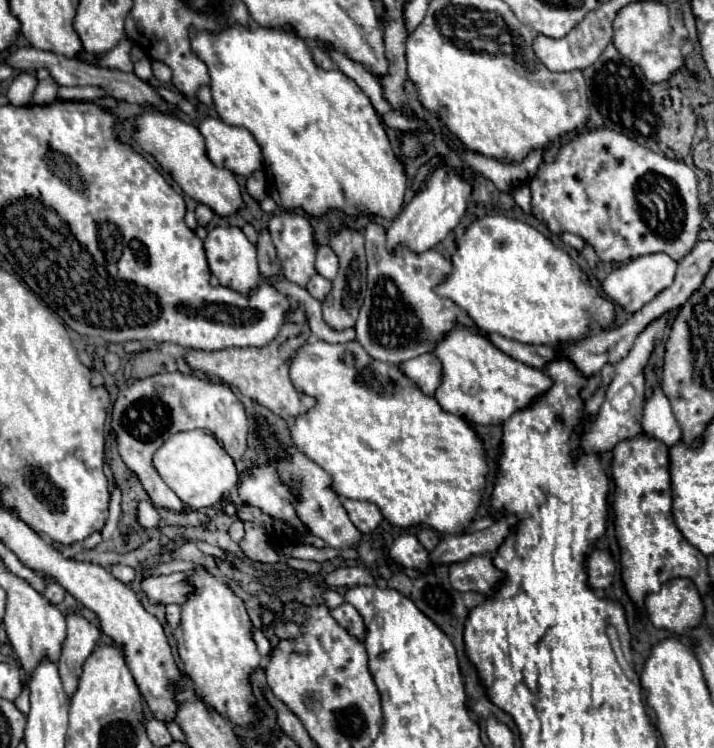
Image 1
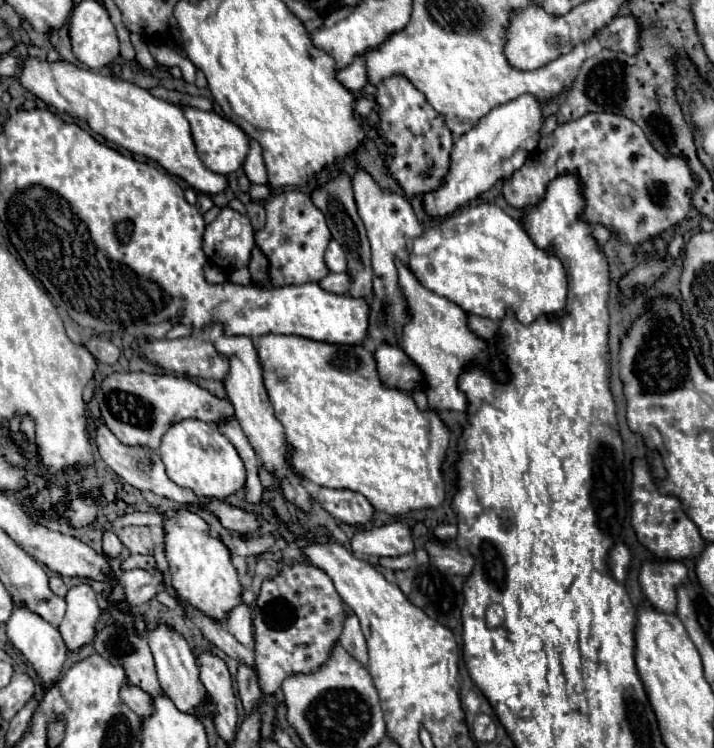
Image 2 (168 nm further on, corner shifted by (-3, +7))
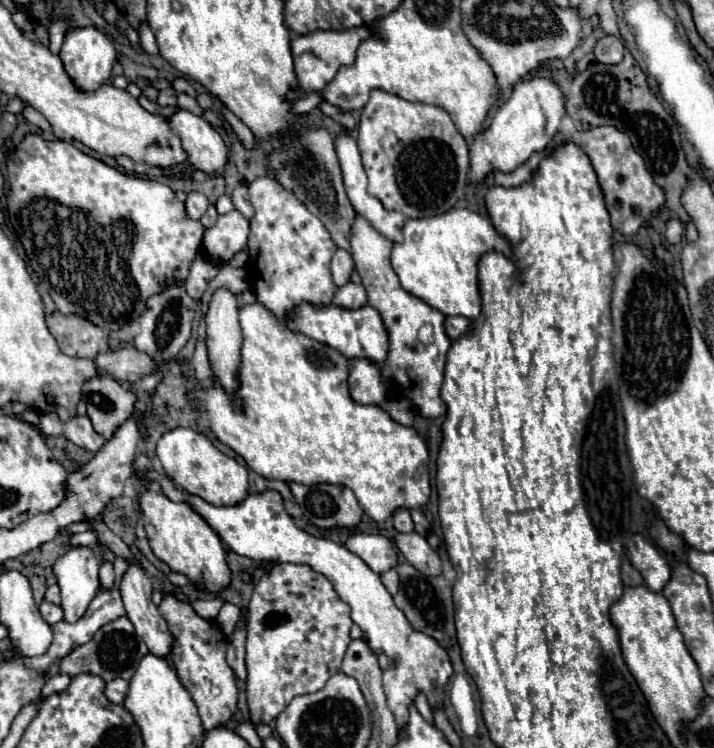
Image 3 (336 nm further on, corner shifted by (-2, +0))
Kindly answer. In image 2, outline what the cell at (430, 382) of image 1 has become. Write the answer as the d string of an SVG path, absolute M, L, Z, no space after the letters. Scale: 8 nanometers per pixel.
M379 345L375 347L373 353L375 363L379 365L379 377L383 377L383 385L397 387L399 391L411 391L419 385L421 381L419 367L399 347Z

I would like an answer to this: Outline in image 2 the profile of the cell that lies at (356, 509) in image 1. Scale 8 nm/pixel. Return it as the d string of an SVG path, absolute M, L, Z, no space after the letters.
M321 487L315 495L315 501L333 517L347 525L365 525L371 515L371 503L357 491L349 489L327 489Z

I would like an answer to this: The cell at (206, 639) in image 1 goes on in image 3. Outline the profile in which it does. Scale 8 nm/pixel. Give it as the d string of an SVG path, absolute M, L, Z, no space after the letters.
M146 490L140 496L140 510L150 548L158 560L168 564L174 572L184 574L202 592L222 592L232 582L232 572L226 564L226 552L218 534L196 514L188 504L170 502L158 490Z

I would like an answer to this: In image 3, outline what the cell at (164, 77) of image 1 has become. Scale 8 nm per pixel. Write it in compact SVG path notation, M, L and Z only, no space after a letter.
M180 92L178 94L178 106L184 108L184 110L192 110L194 114L200 114L202 116L202 108L196 104L196 100L192 96L188 96L186 92Z

